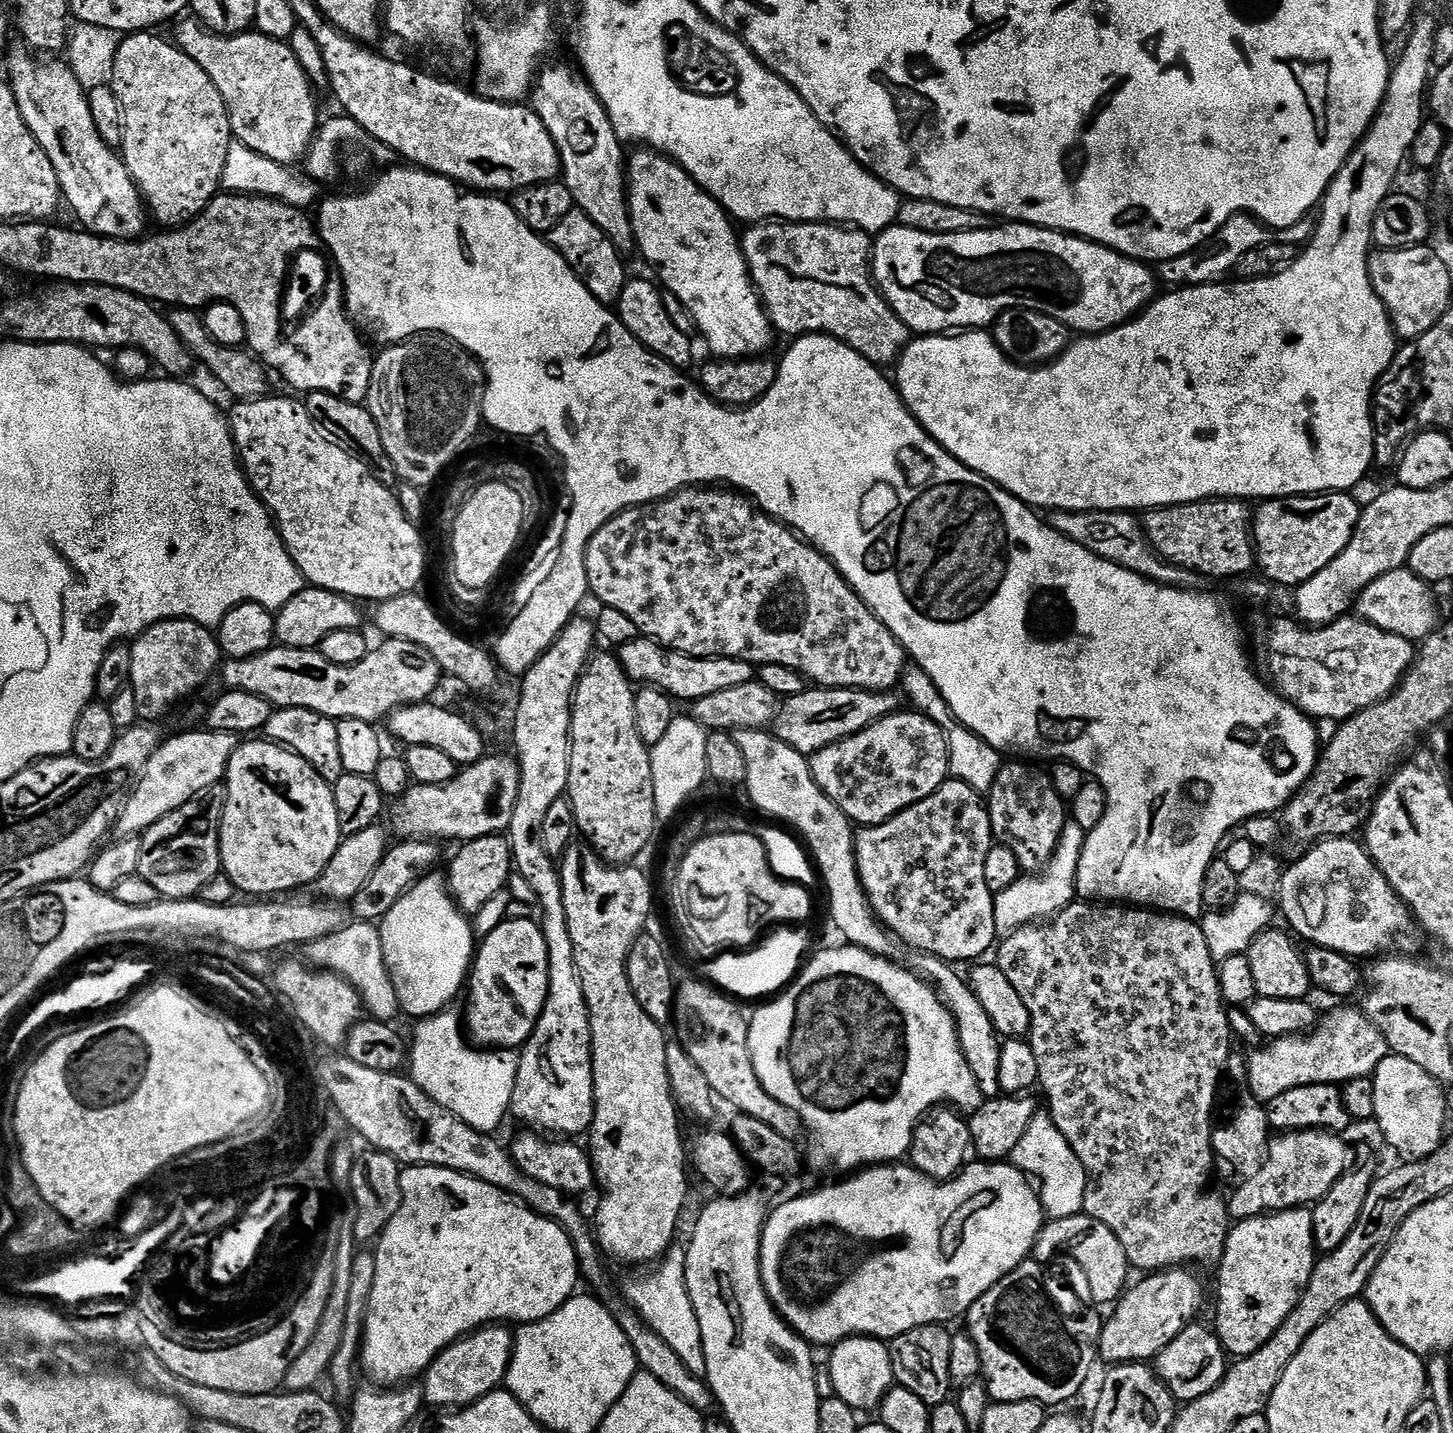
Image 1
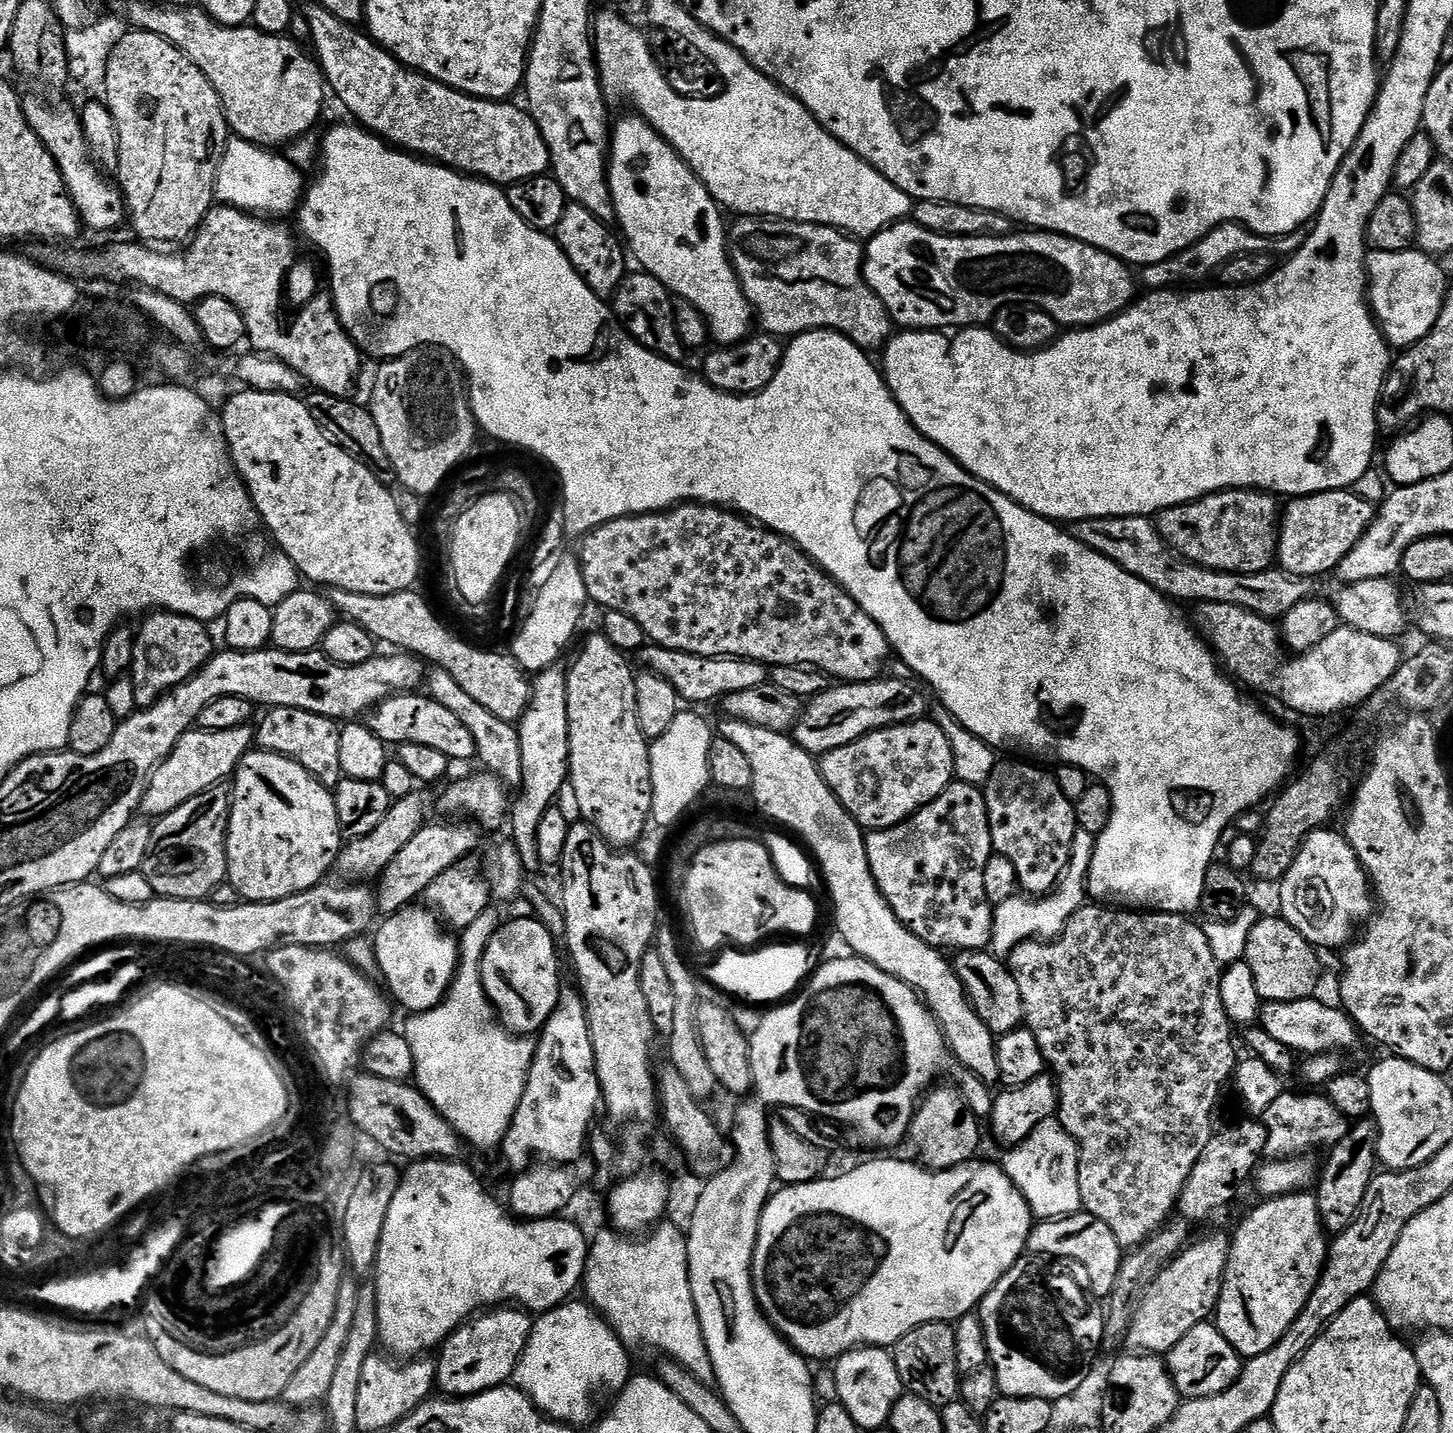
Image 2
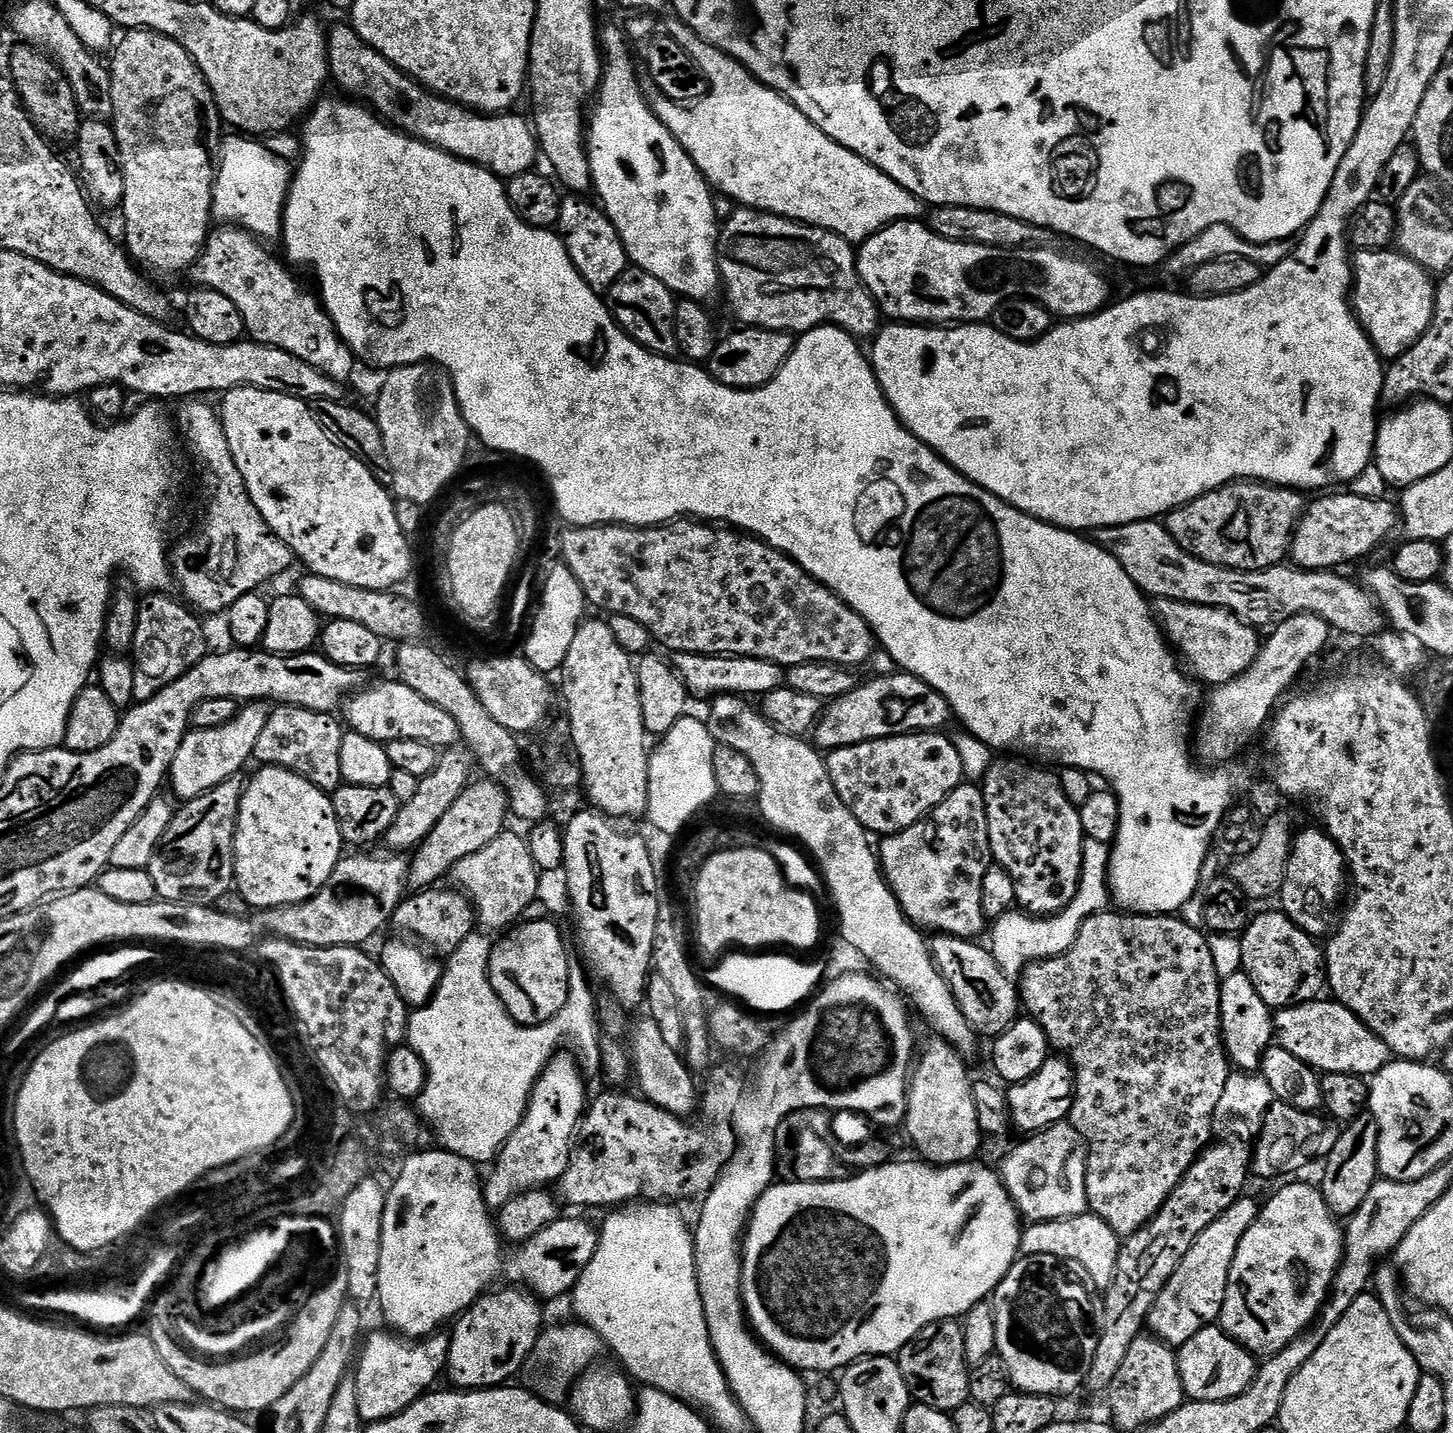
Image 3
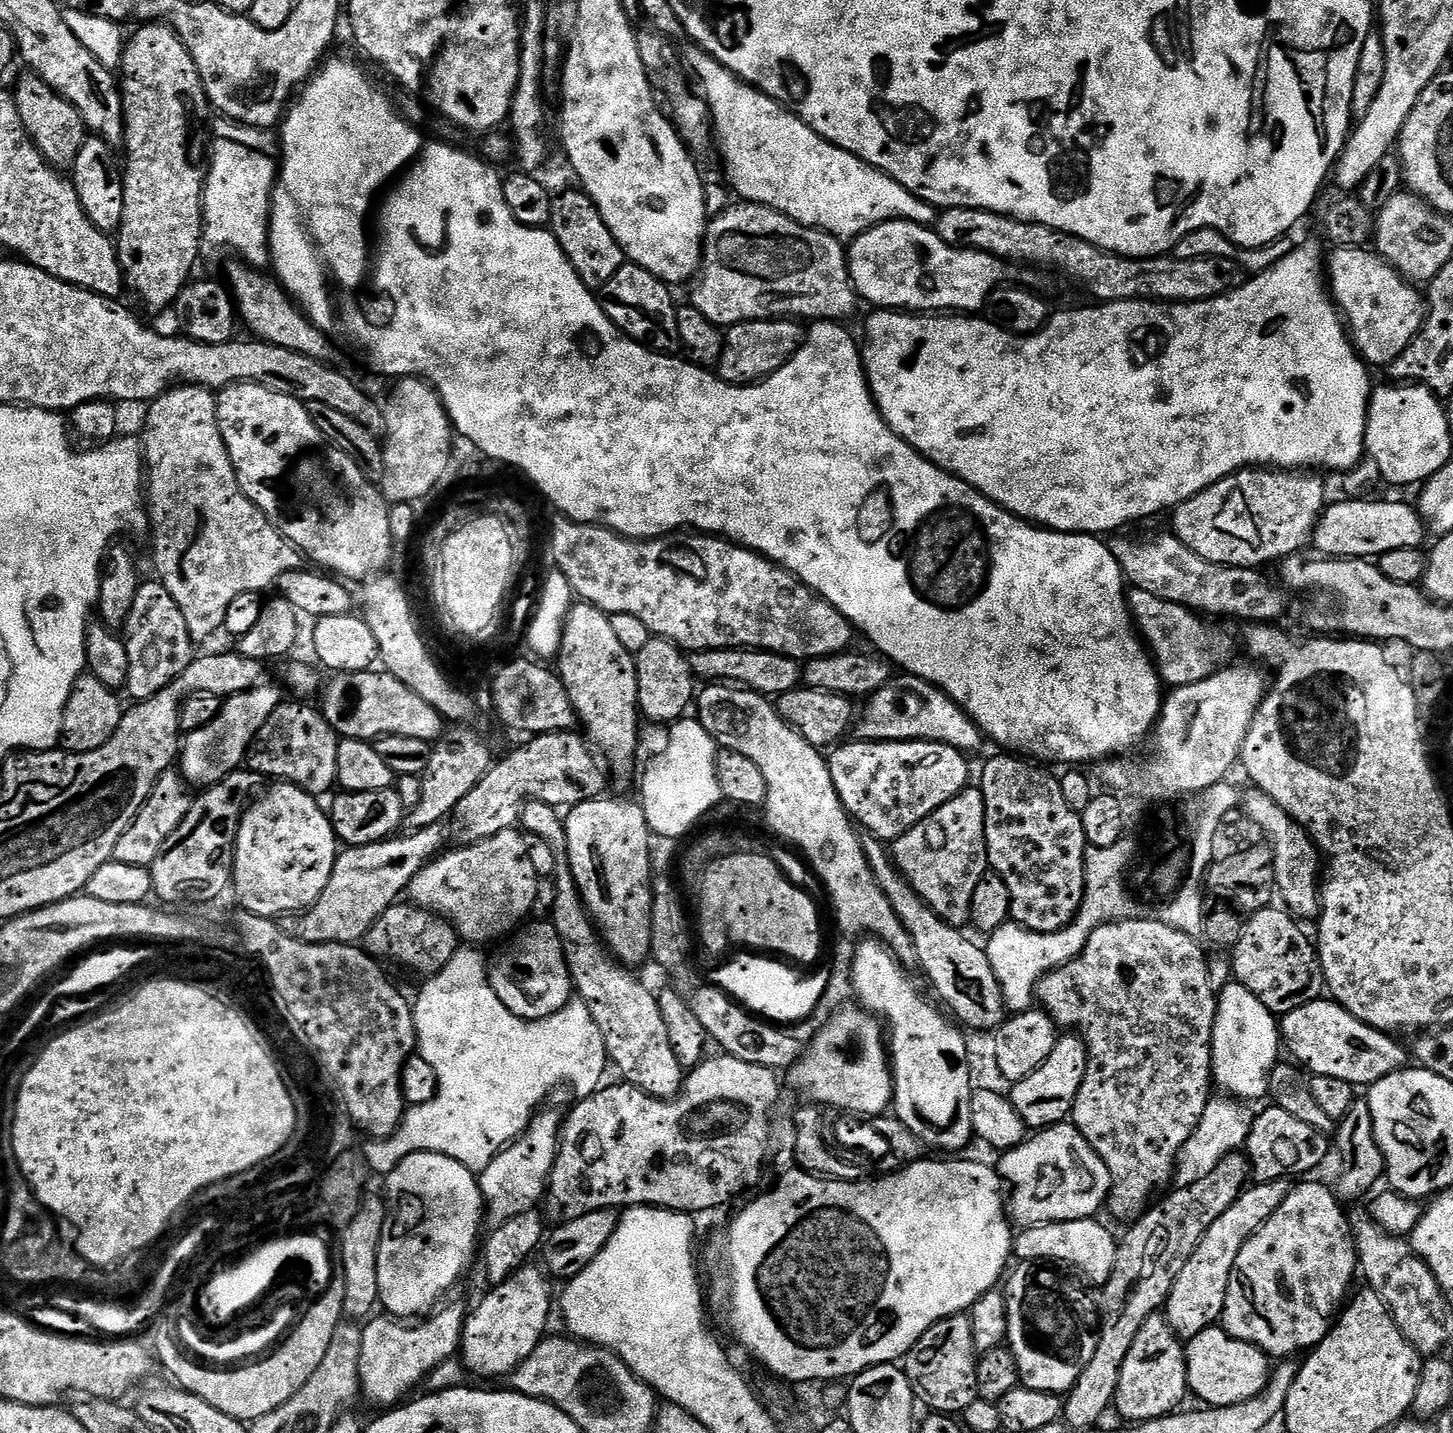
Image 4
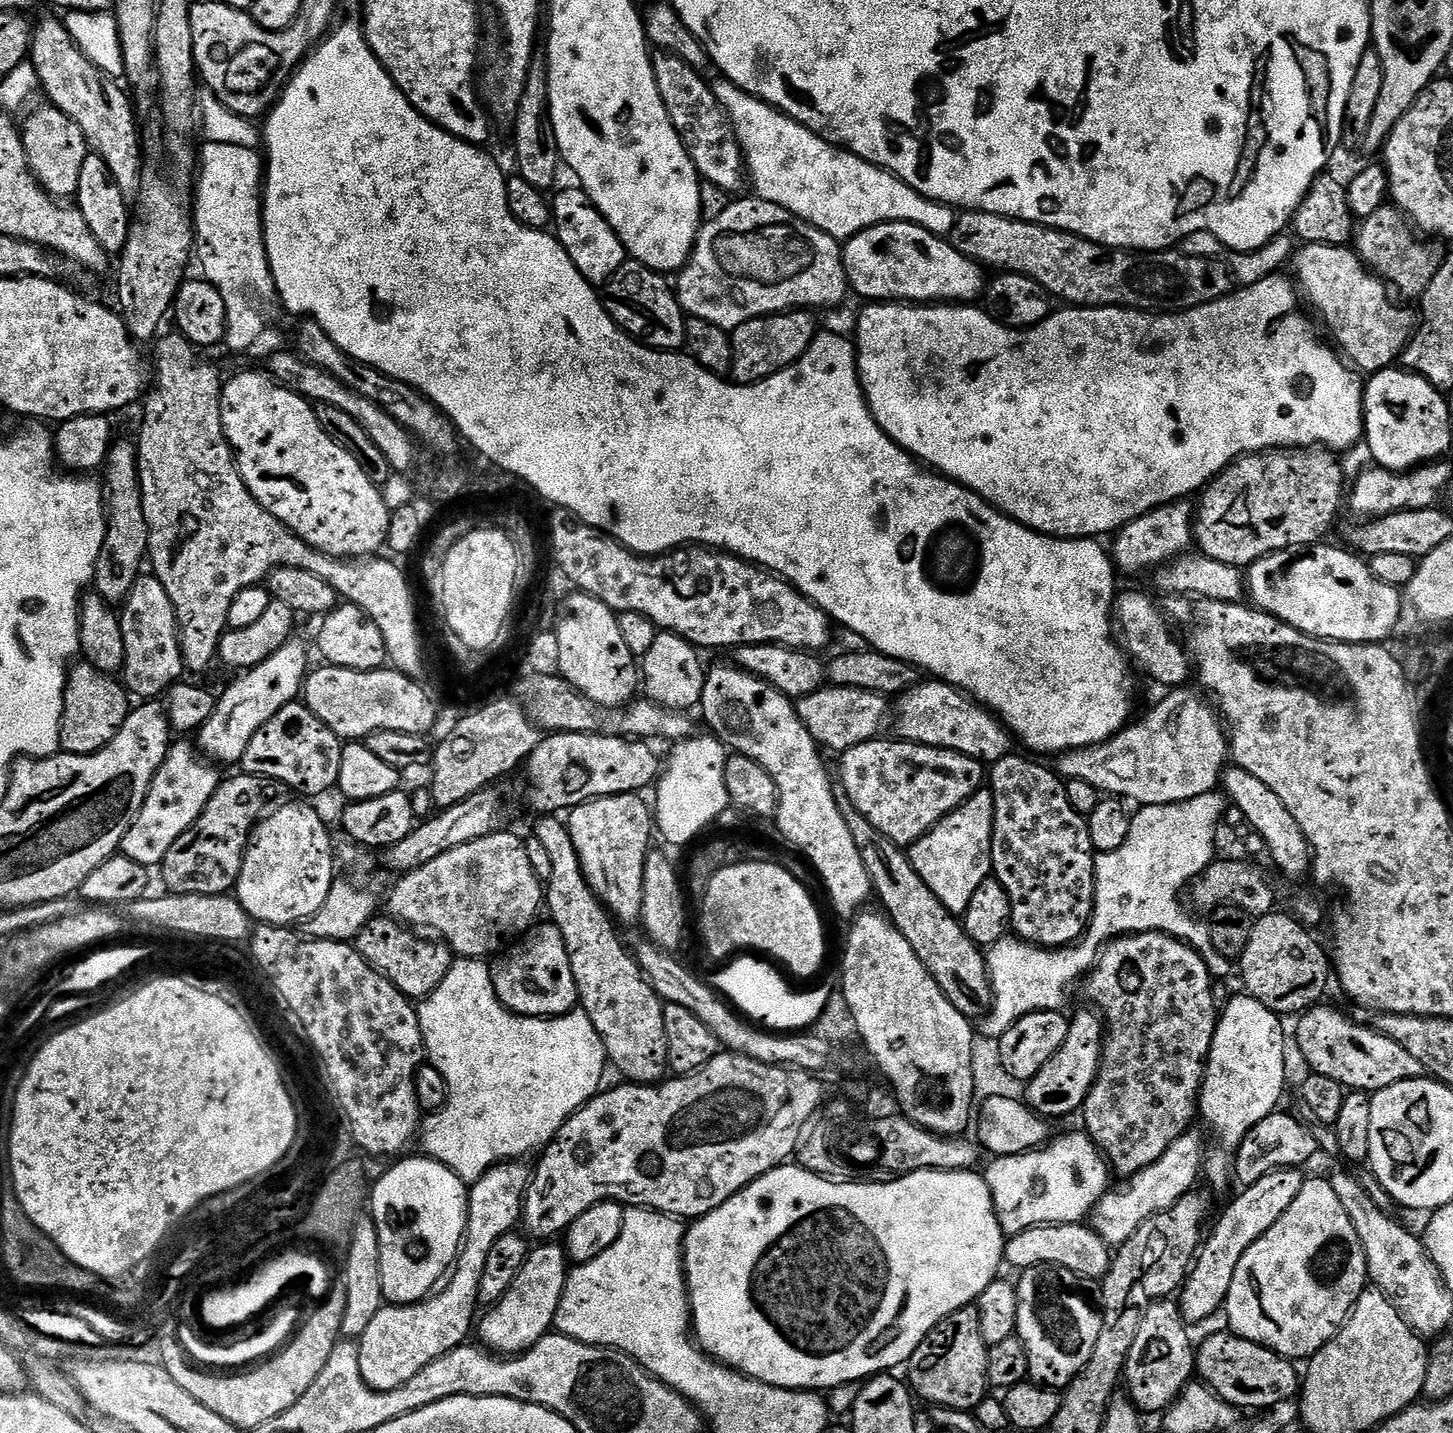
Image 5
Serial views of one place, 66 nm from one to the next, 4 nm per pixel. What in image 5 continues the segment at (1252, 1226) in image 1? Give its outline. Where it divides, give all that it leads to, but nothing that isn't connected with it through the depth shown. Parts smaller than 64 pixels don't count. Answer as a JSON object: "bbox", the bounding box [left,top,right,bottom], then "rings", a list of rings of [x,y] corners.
{"bbox":[1223,1178,1369,1362],"rings":[[[1308,1178],[1290,1210],[1286,1210],[1286,1214],[1282,1214],[1282,1218],[1278,1218],[1278,1222],[1274,1222],[1274,1226],[1270,1226],[1270,1230],[1266,1230],[1266,1234],[1262,1234],[1246,1254],[1242,1254],[1223,1311],[1228,1312],[1227,1327],[1235,1335],[1269,1348],[1279,1356],[1287,1356],[1293,1362],[1304,1362],[1340,1333],[1352,1314],[1353,1306],[1369,1284],[1362,1238],[1358,1238],[1350,1214],[1346,1214],[1342,1202],[1338,1202],[1331,1179]]]}

